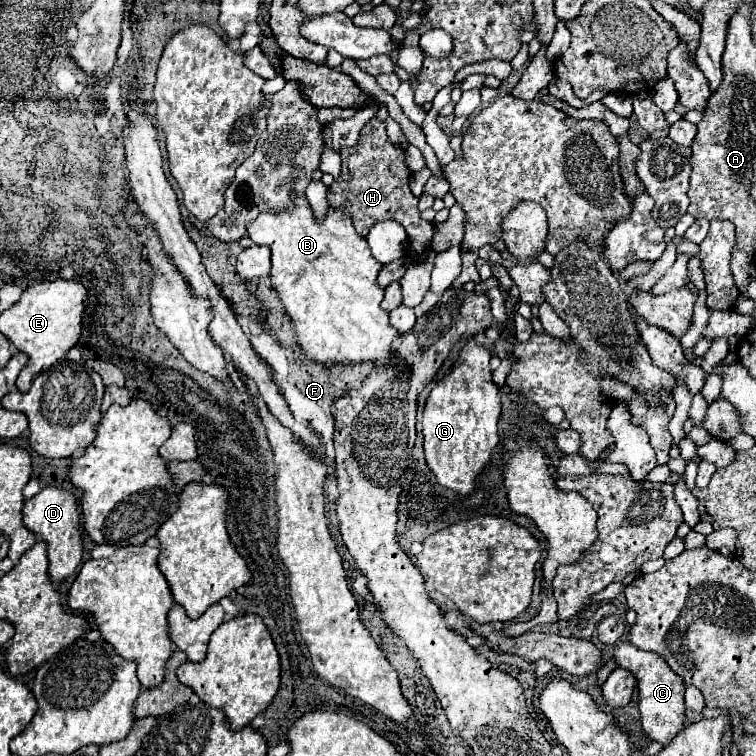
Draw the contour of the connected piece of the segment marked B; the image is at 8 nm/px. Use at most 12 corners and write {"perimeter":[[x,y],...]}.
{"perimeter":[[304,196],[246,226],[308,360],[394,362],[382,264]]}

